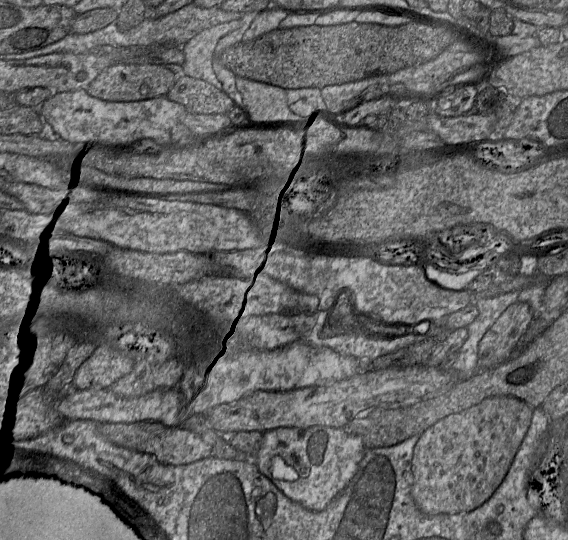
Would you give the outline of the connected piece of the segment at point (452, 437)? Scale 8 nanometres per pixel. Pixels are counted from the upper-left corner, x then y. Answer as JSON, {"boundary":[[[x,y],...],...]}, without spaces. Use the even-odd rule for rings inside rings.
{"boundary":[[[493,396],[465,410],[450,414],[421,433],[412,458],[414,484],[411,495],[427,515],[469,512],[486,502],[505,478],[528,431],[533,408],[513,396]]]}

